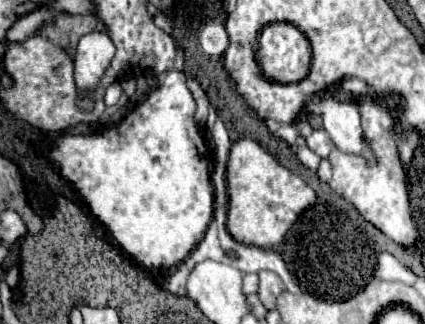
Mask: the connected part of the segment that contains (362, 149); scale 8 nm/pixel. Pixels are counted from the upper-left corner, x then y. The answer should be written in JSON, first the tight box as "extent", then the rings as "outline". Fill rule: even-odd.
{"extent":[306,92,376,162],"outline":[[[324,92],[320,96],[310,96],[306,102],[306,110],[320,114],[324,118],[324,128],[328,130],[328,136],[338,150],[346,154],[362,156],[370,162],[376,160],[370,144],[364,138],[360,112],[356,104],[336,102],[330,96],[330,92]]]}

